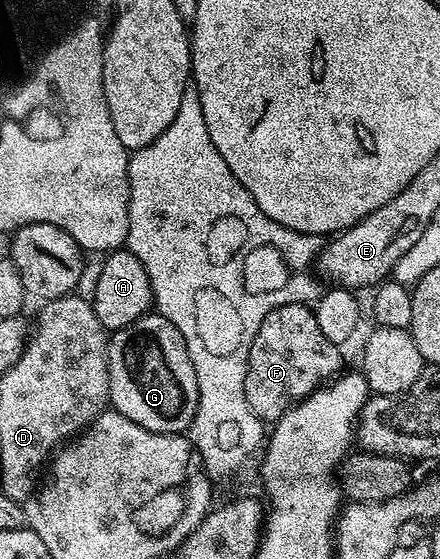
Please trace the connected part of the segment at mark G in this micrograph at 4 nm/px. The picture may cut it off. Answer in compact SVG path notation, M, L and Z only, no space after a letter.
M148 311L131 325L114 330L107 342L110 408L151 433L186 434L197 411L197 375L185 339L169 319Z

